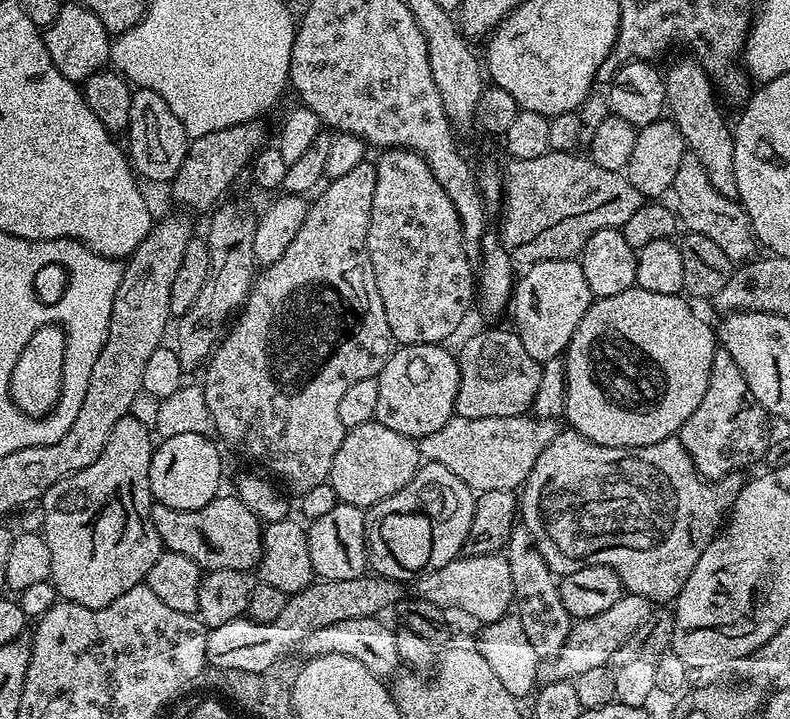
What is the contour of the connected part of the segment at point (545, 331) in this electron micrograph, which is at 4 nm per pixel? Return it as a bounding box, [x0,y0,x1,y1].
[514,258,594,362]

